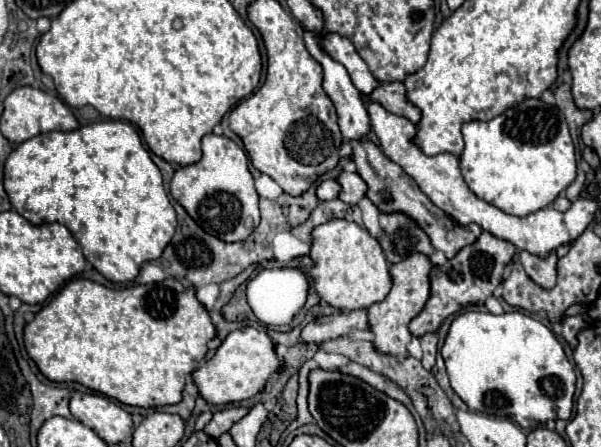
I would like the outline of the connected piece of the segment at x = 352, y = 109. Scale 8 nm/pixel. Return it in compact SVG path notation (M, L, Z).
M303 30L303 40L305 40L305 46L307 46L307 52L321 64L323 68L323 90L327 92L327 96L331 98L335 110L337 110L337 122L339 122L339 128L341 128L341 134L345 140L359 140L363 138L367 132L369 132L369 114L367 114L367 108L365 108L365 102L359 94L359 90L353 86L347 70L343 64L335 62L323 48L321 48L321 34L317 32L311 32L311 30Z

